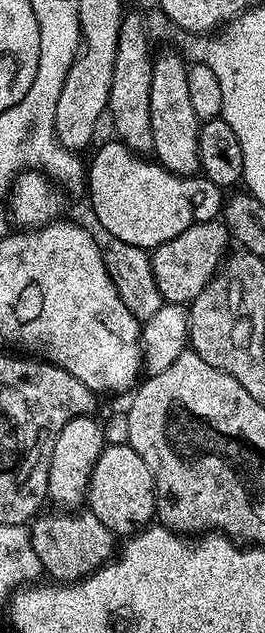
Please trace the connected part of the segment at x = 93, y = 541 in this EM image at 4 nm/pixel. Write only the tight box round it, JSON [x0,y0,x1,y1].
[29,508,117,584]

